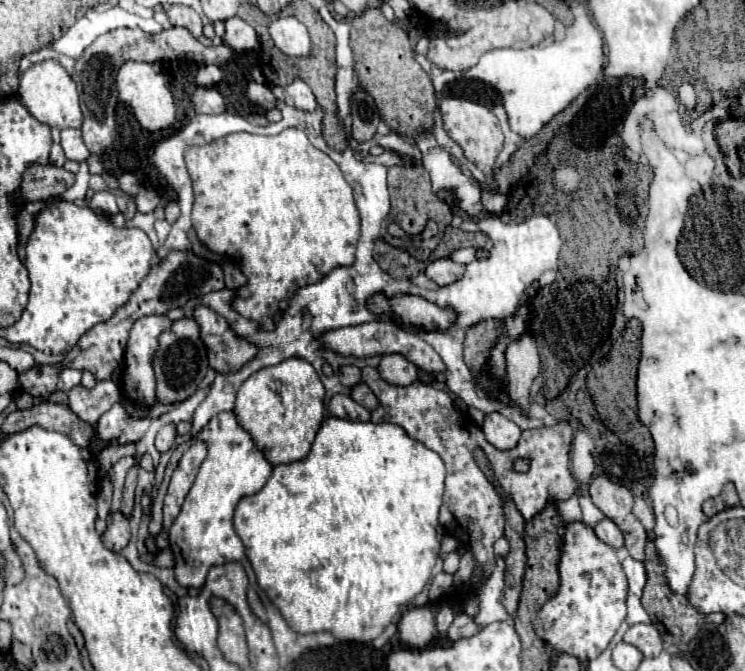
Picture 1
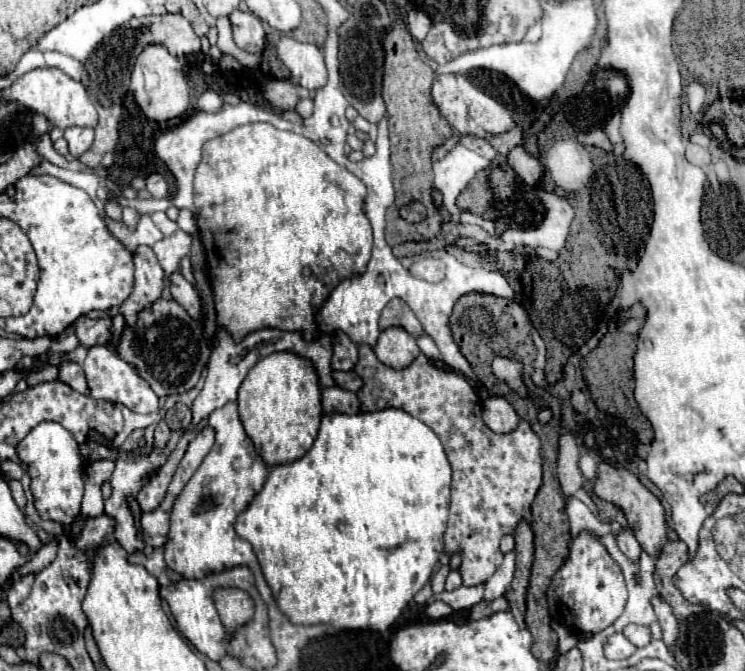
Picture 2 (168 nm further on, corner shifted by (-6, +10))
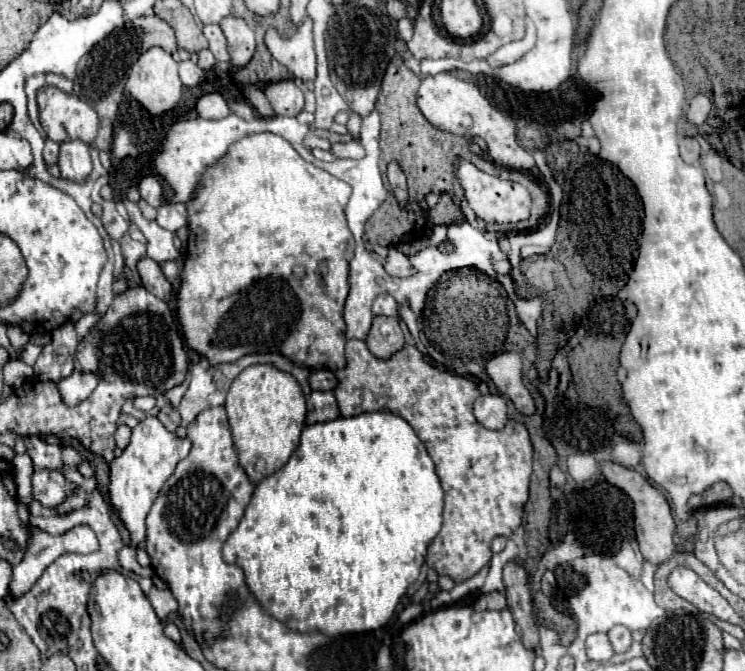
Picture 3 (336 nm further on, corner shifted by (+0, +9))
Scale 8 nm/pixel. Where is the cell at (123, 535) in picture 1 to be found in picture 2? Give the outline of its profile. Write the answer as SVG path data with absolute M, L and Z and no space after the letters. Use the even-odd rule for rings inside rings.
M96 516L96 518L88 518L86 524L82 526L78 538L72 540L72 544L78 550L94 550L96 546L102 544L102 540L108 536L108 532L112 532L112 518L108 516Z

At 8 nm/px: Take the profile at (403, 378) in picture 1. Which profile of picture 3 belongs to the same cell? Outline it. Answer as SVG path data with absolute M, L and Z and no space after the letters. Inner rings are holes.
M374 317L372 329L366 337L370 353L378 359L390 359L404 347L404 333L396 317Z

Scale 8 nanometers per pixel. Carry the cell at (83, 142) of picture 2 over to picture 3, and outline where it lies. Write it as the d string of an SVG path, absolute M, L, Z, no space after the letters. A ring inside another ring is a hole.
M72 139L60 143L60 173L66 179L72 181L84 181L90 171L92 171L92 161L90 161L90 147L84 141Z

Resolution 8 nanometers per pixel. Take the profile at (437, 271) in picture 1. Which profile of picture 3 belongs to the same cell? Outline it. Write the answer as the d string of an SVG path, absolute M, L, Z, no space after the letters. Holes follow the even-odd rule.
M390 249L390 255L386 259L384 269L392 275L392 277L412 277L416 273L416 269L410 265L410 259L406 255L402 255L398 249Z

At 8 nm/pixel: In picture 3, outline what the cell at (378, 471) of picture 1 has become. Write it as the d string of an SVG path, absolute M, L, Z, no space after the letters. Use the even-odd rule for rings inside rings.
M374 411L356 417L338 417L334 421L306 425L302 431L300 447L292 453L288 463L256 485L256 491L252 495L250 505L244 511L240 525L230 533L230 537L224 543L224 559L244 569L246 583L260 601L260 605L266 609L266 613L290 625L296 631L322 631L330 637L374 631L384 627L392 619L402 595L418 579L420 567L426 561L428 545L434 541L442 527L442 501L444 491L436 475L436 465L406 419L388 411Z

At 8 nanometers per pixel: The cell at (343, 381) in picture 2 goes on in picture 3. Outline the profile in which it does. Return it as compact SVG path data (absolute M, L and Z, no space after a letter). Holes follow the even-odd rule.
M318 369L310 373L310 387L318 389L318 391L332 391L336 389L338 379L330 369Z

